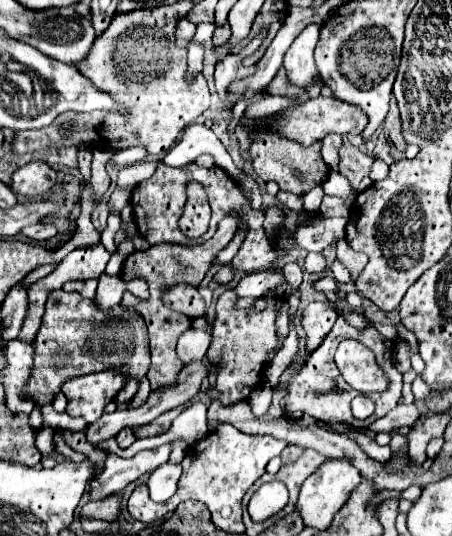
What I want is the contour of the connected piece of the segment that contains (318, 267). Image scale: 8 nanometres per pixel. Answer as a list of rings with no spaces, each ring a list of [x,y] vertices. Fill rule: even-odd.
[[[308,253],[304,261],[304,269],[310,273],[324,273],[326,271],[326,259],[322,253]]]

